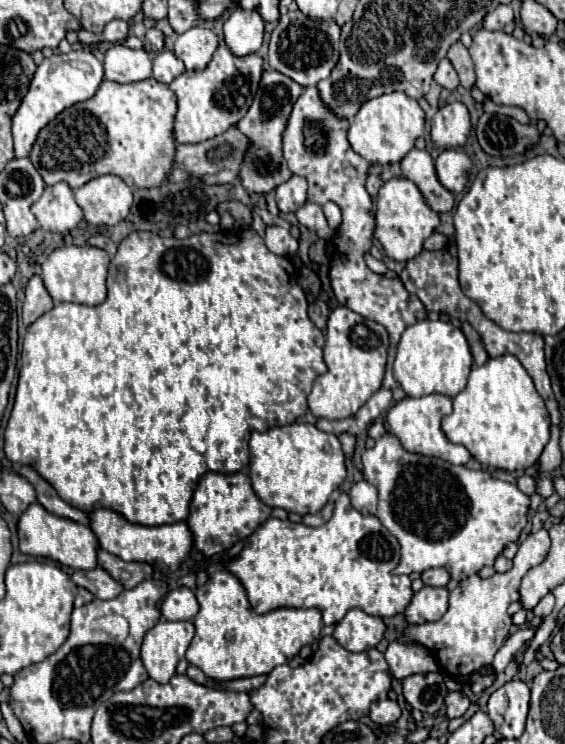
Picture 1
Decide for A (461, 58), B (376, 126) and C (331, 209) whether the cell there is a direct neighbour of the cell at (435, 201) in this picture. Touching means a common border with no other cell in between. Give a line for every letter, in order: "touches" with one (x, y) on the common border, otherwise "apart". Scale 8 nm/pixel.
A: apart
B: touches (406, 154)
C: apart

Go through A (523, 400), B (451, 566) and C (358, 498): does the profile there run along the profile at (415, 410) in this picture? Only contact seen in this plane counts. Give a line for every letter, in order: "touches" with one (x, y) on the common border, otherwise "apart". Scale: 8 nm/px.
A: touches (448, 438)
B: touches (423, 454)
C: apart

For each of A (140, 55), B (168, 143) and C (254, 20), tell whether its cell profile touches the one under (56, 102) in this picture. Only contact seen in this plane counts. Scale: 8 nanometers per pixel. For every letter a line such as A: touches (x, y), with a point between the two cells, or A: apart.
A: touches (103, 67)
B: touches (61, 112)
C: apart

